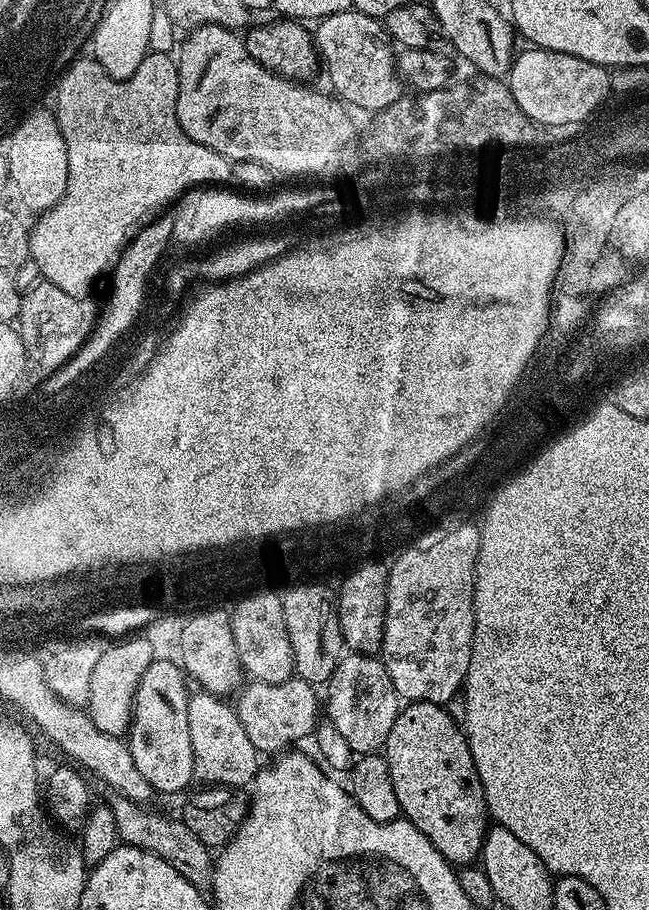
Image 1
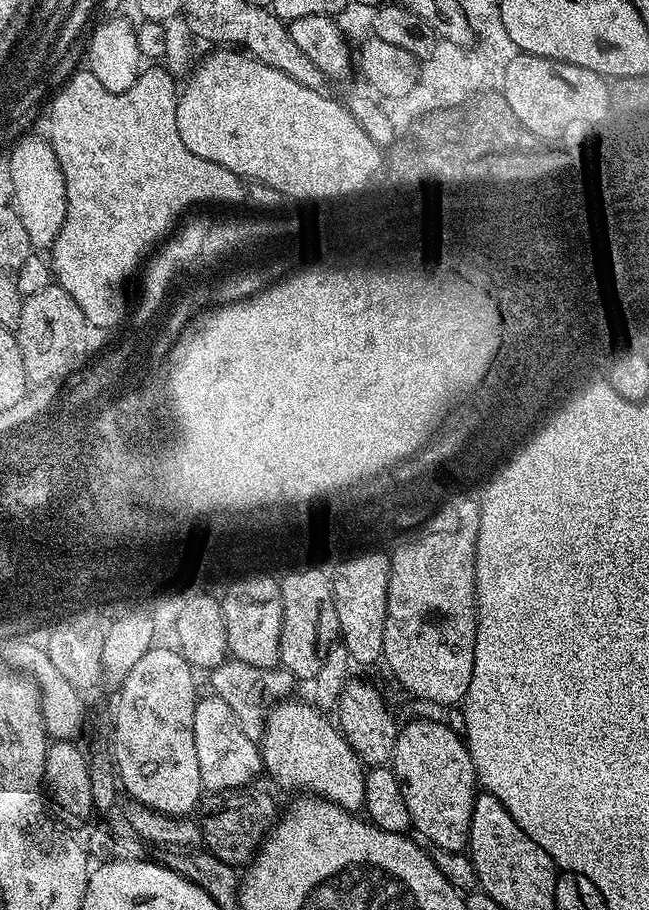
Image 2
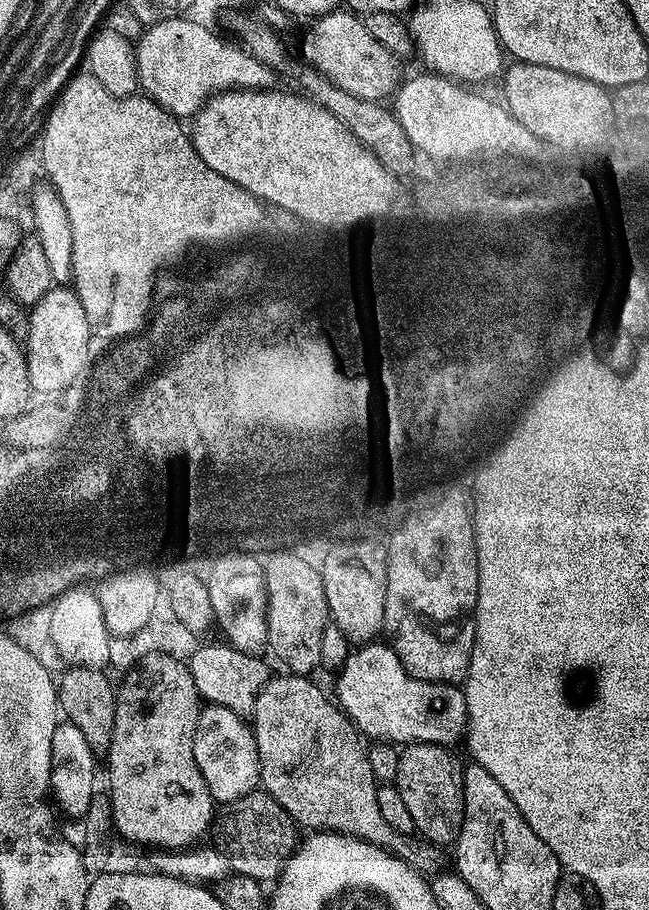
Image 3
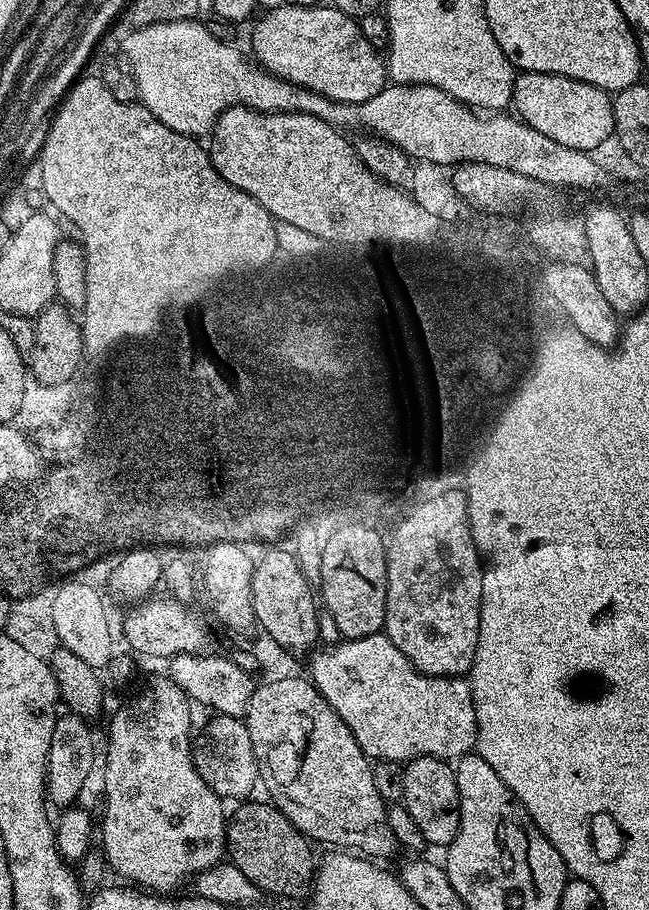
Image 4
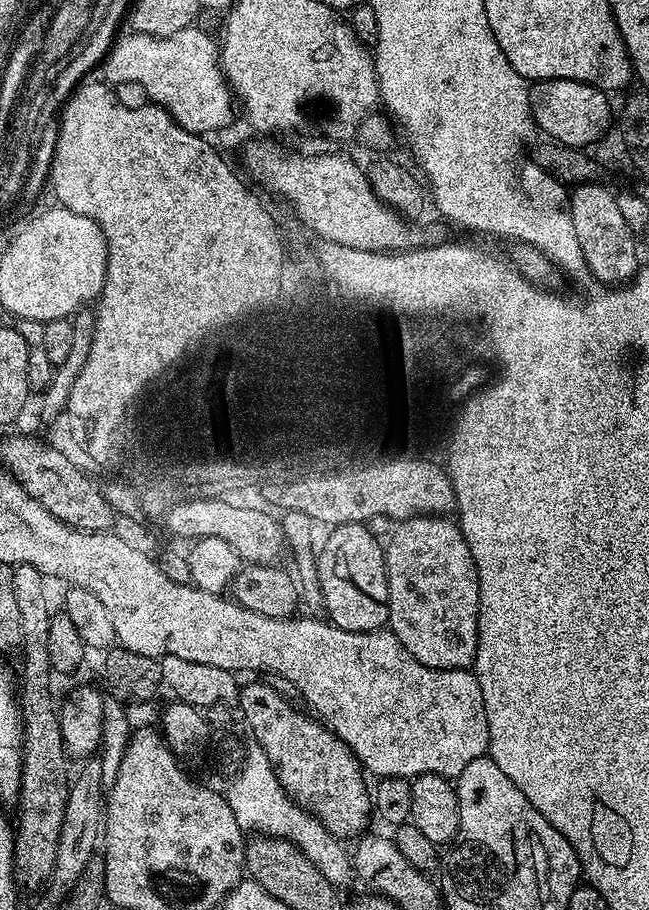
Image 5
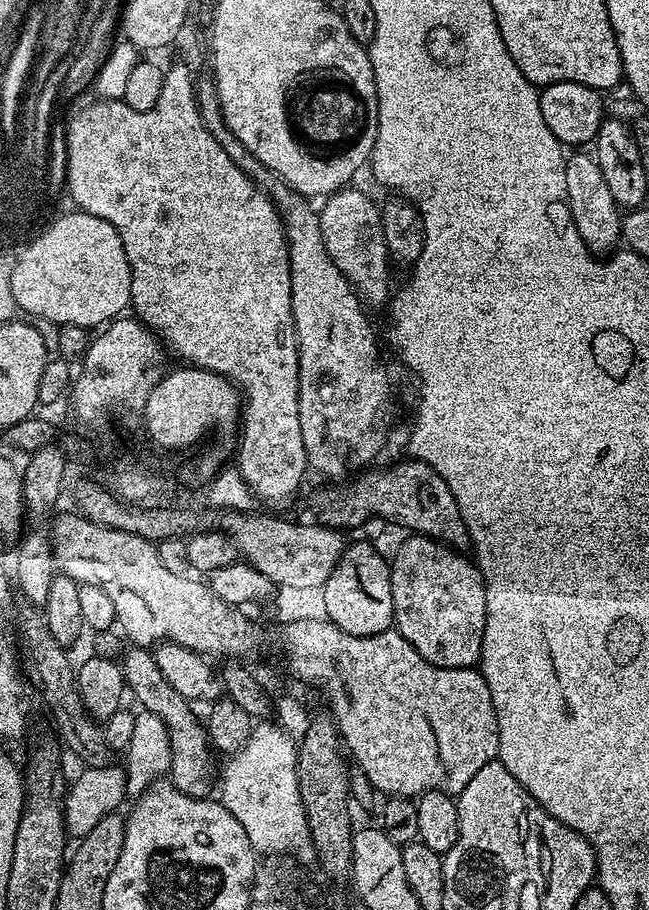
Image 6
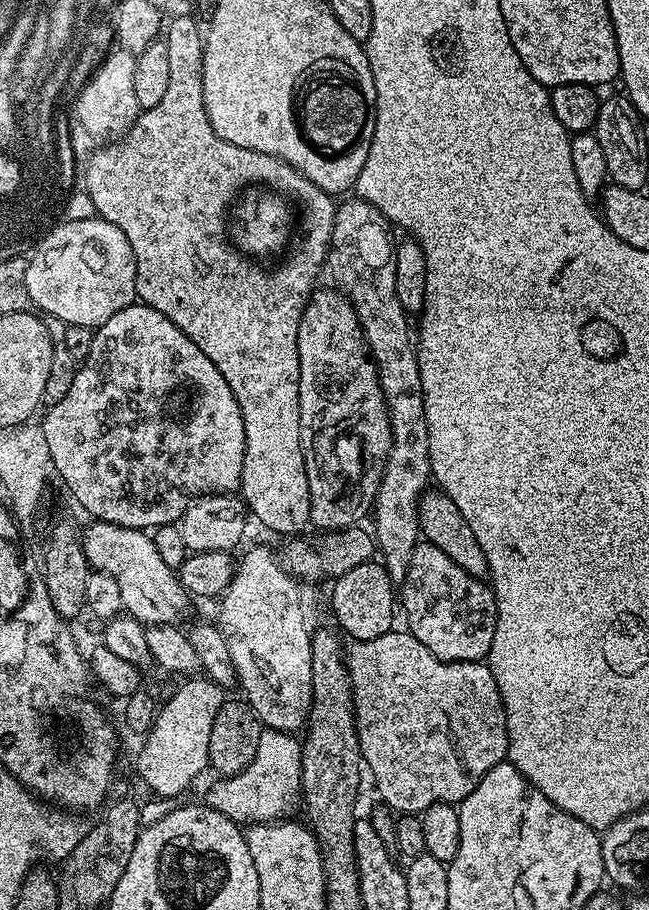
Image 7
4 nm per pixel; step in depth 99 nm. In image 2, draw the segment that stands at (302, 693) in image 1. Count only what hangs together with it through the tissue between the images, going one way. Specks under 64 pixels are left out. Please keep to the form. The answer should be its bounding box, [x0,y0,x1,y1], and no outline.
[211,658,298,742]

